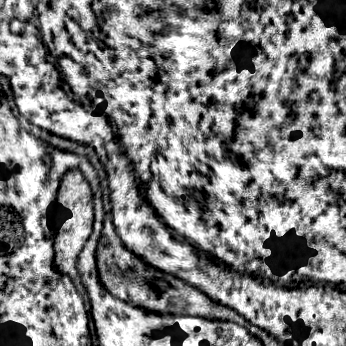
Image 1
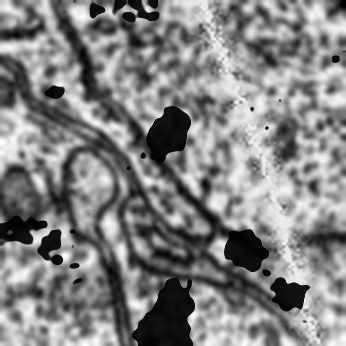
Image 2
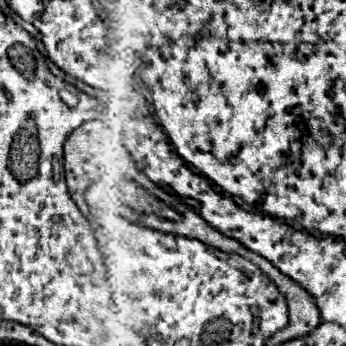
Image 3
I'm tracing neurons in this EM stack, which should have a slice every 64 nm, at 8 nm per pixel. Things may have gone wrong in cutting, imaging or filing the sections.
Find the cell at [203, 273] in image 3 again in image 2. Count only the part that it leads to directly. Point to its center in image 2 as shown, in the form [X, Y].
[206, 342]

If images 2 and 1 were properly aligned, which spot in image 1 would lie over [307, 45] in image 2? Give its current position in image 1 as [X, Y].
[305, 71]

